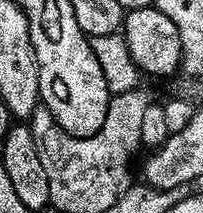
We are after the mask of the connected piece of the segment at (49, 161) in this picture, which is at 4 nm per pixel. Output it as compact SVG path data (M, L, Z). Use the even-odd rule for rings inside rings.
M39 104L32 116L28 120L31 134L34 138L35 148L38 152L40 164L45 169L49 187L52 190L58 188L126 188L130 184L130 168L132 160L139 150L142 150L140 140L140 119L116 118L109 116L104 122L104 126L92 136L74 136L68 134L66 130L55 120L55 116L45 105Z

